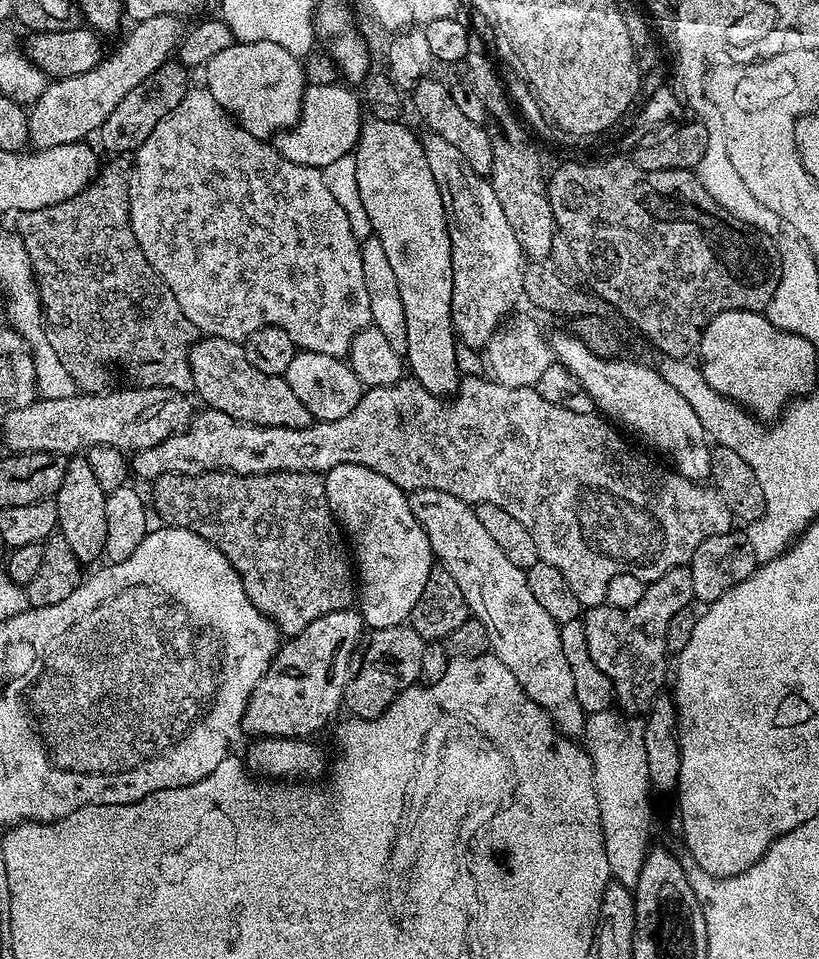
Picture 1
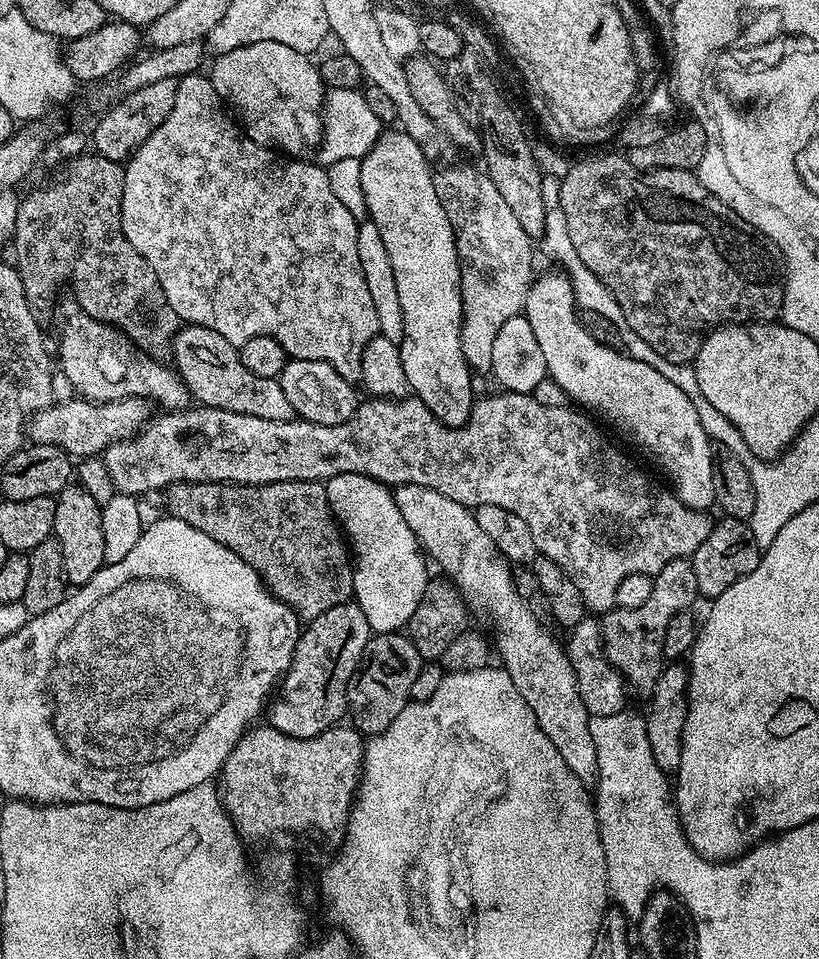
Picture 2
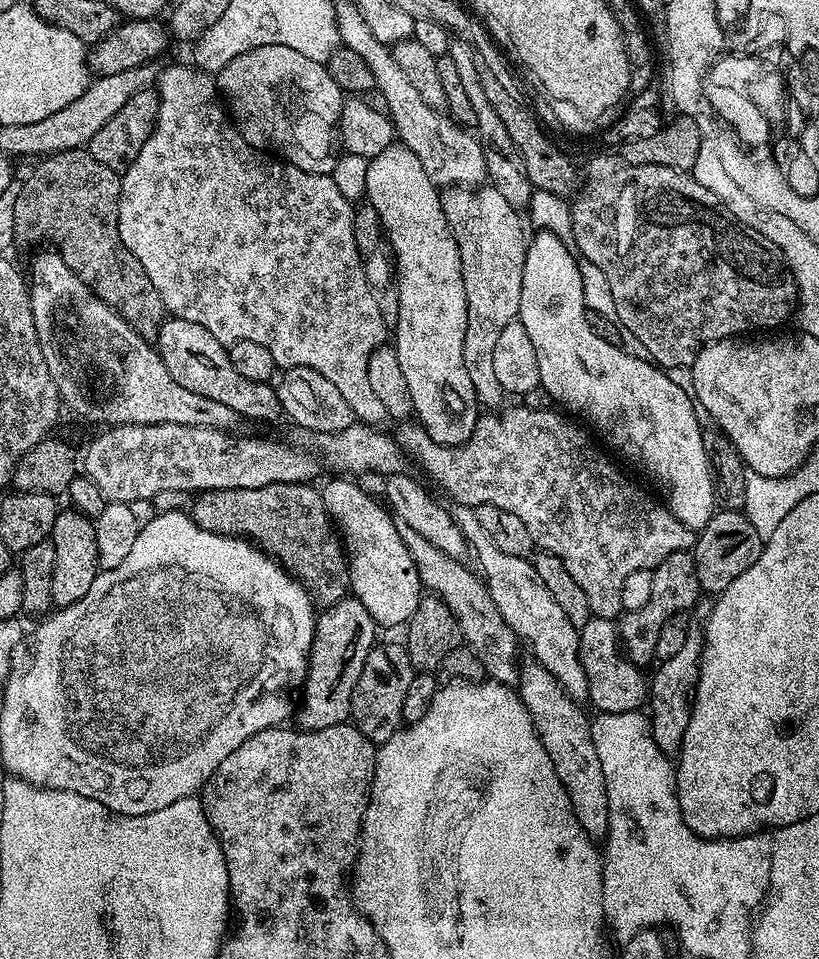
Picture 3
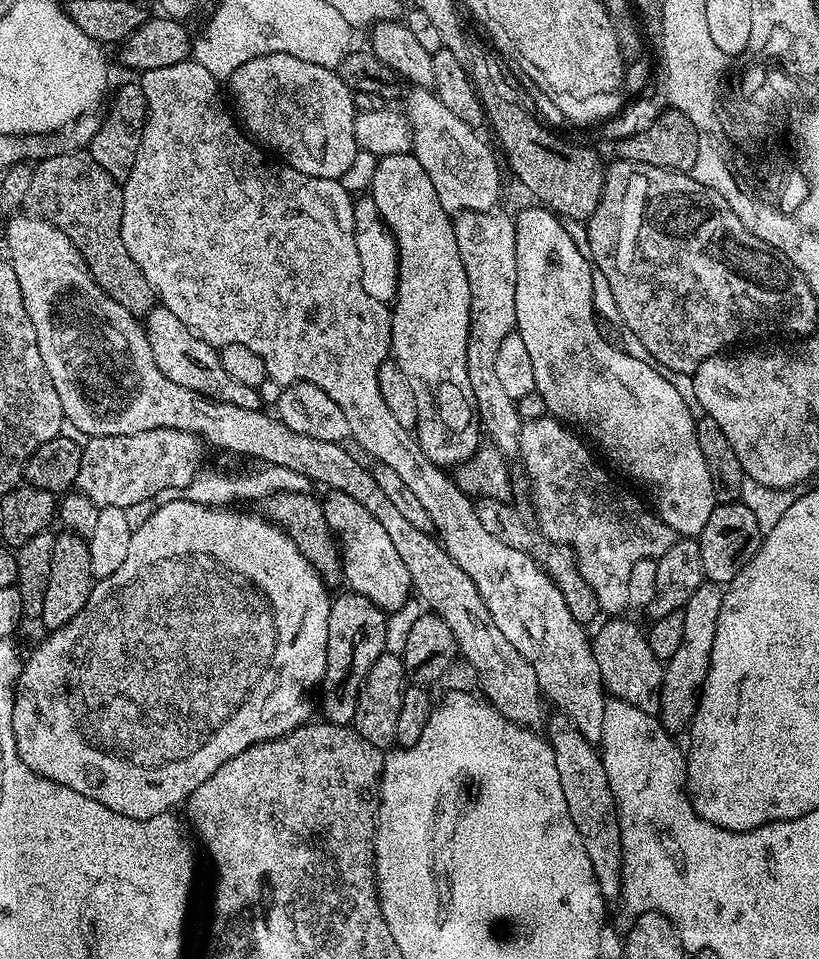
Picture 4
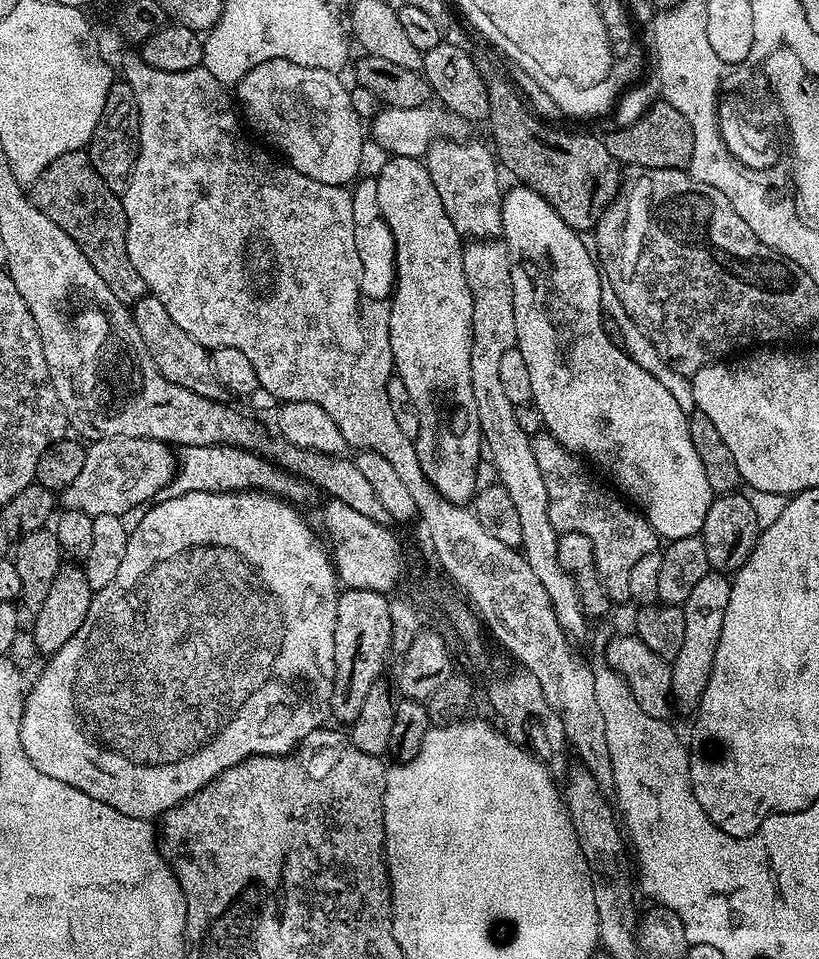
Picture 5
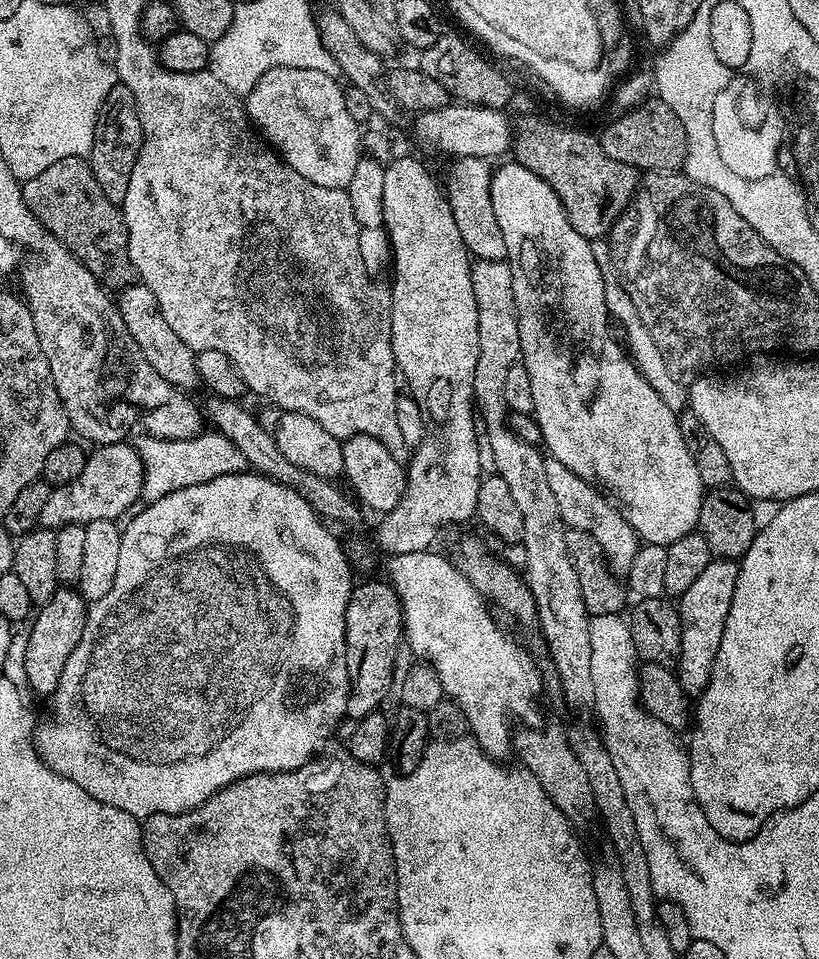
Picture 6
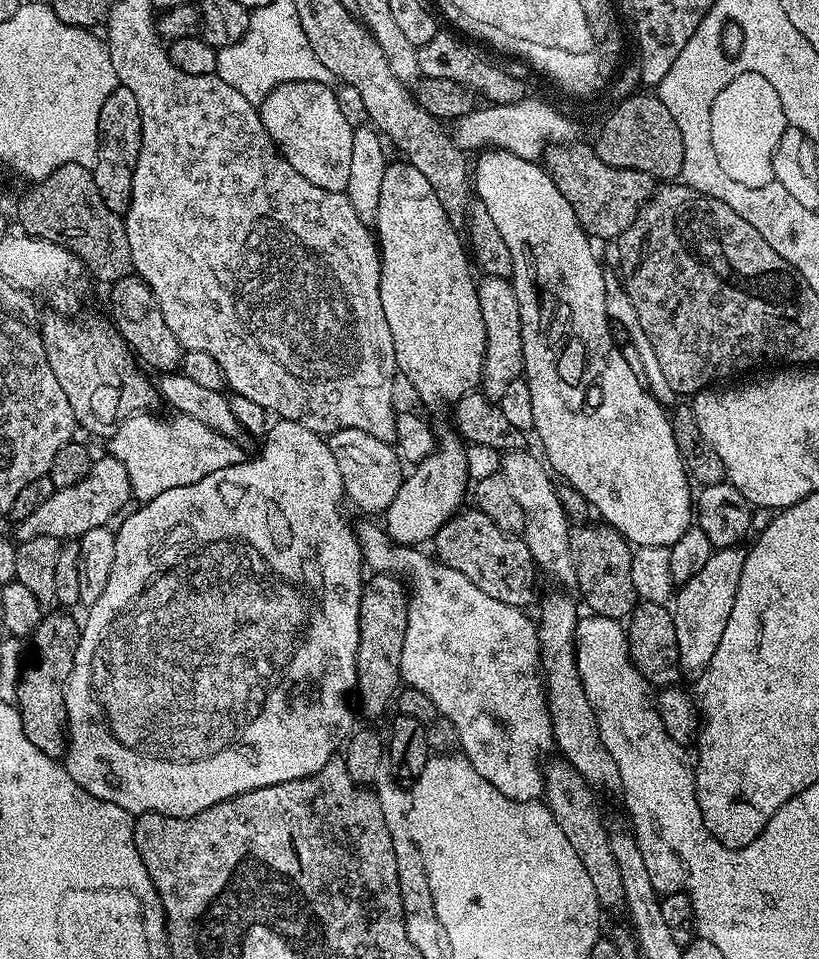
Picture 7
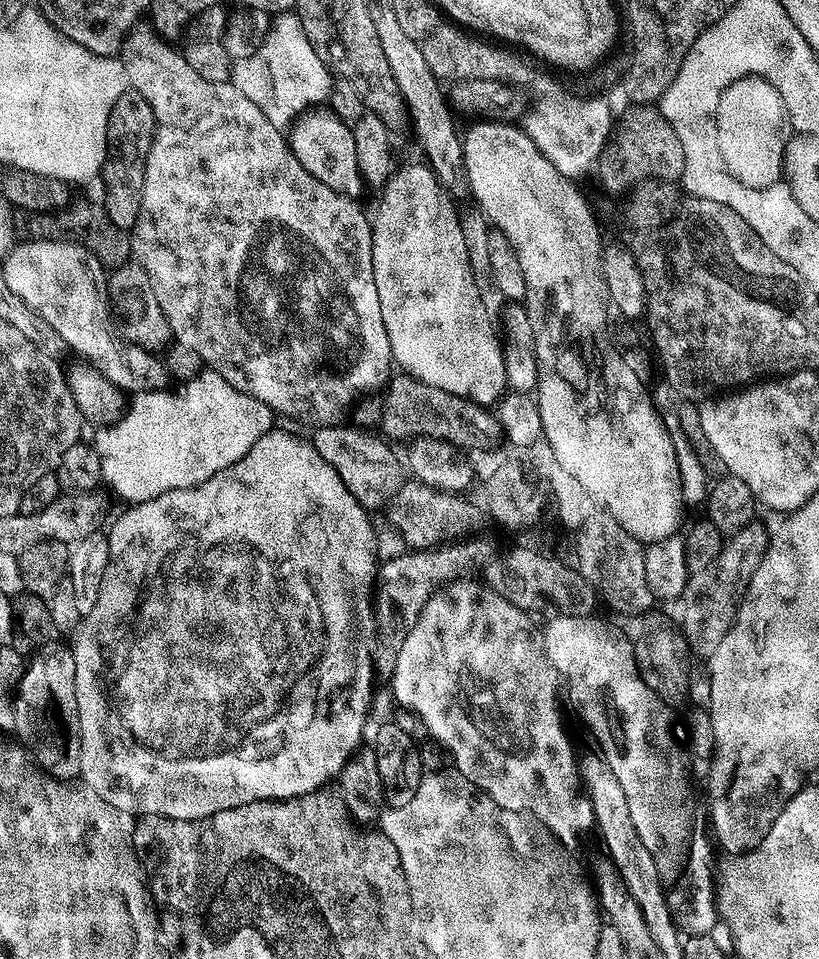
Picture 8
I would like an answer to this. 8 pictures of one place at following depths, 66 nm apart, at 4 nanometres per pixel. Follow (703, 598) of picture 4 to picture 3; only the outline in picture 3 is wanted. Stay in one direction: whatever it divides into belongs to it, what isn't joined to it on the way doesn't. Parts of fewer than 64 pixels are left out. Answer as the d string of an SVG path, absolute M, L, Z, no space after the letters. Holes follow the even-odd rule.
M689 627L686 642L676 651L674 658L660 660L656 664L658 665L656 673L651 673L650 676L646 712L652 722L652 737L658 747L670 758L679 753L686 734L686 726L690 726L692 701L700 681L700 659L702 658L703 649L703 627Z

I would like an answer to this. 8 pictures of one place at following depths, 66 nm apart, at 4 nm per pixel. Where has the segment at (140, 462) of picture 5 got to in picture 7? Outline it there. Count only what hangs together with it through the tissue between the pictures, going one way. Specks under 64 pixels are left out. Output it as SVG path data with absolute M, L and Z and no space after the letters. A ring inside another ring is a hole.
M104 454L101 460L100 457L93 459L90 474L86 474L82 482L74 482L74 486L58 488L54 494L50 494L49 500L43 506L38 506L38 510L30 514L30 518L19 521L15 525L15 539L21 541L45 536L61 542L75 541L84 536L86 530L111 525L113 523L111 520L115 521L129 507L128 500L132 499L132 487L130 478L126 474L126 466L122 466L118 458Z

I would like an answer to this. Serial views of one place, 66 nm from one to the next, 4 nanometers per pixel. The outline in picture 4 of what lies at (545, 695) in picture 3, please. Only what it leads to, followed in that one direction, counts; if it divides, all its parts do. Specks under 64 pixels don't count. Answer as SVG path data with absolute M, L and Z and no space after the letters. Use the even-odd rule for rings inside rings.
M560 714L553 715L546 724L546 739L554 750L554 766L558 766L558 778L562 782L562 794L566 798L566 810L570 810L570 822L586 846L590 866L598 878L605 901L612 902L620 895L620 867L622 844L620 842L620 819L616 817L614 794L606 778L600 753L578 730Z

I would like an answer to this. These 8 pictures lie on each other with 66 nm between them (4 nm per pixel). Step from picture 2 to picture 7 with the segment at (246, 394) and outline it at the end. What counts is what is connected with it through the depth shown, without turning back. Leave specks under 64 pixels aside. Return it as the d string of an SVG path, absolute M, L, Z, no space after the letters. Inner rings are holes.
M133 274L117 280L111 285L109 292L112 292L108 296L109 310L107 309L110 319L132 349L137 361L144 366L149 364L156 374L177 371L182 364L180 343L178 338L174 338L174 334L170 334L170 326L166 326L166 318L162 318L162 310L146 281Z

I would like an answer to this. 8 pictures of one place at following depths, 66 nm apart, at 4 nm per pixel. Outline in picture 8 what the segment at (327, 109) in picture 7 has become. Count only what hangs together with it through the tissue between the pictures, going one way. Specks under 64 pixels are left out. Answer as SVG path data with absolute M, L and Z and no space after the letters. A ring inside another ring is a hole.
M320 110L308 111L300 114L305 114L305 116L297 115L295 117L295 120L297 119L296 125L293 126L292 133L287 133L286 136L294 158L298 158L298 162L302 162L306 171L314 174L314 178L318 178L318 182L330 186L330 190L338 190L345 196L353 198L359 197L362 181L360 171L357 169L351 127L343 124L331 110L324 110L324 112L316 112Z

